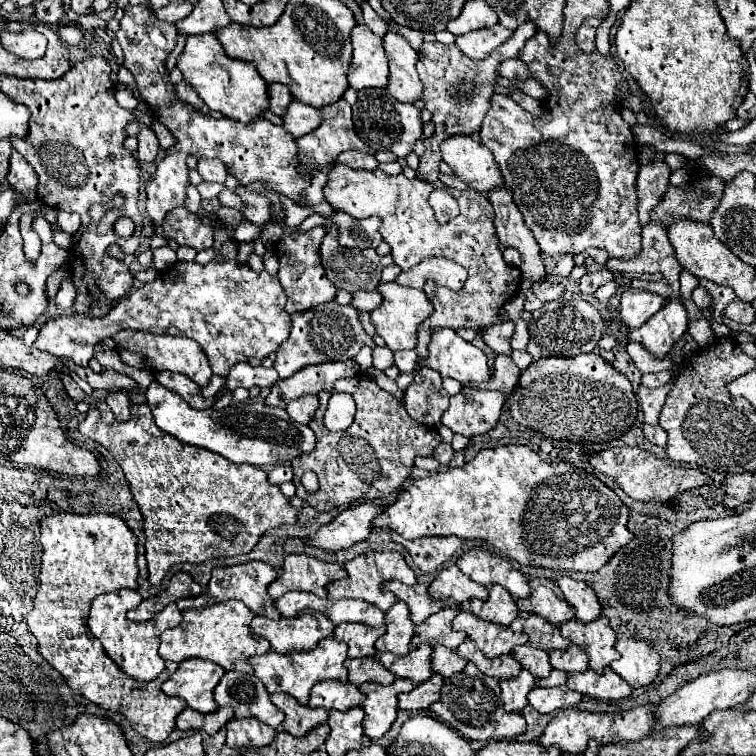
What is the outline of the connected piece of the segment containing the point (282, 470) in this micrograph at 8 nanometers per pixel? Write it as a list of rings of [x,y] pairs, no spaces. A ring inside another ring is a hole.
[[[275,466],[275,470],[269,472],[269,482],[271,484],[283,484],[293,480],[293,472],[289,472],[285,466]]]

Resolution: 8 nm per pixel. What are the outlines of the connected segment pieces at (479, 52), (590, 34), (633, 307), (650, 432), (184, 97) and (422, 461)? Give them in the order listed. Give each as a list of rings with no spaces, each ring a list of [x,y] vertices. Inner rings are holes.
[[[495,24],[491,28],[483,28],[483,30],[475,30],[471,34],[463,34],[463,36],[457,36],[455,44],[457,48],[473,58],[473,60],[481,60],[485,58],[493,48],[497,48],[499,44],[503,44],[513,32],[503,28],[501,24]]]
[[[587,18],[581,28],[577,30],[577,46],[587,50],[587,52],[593,52],[595,50],[595,30],[597,26],[601,24],[599,18]]]
[[[625,288],[621,294],[621,304],[619,304],[621,320],[629,328],[639,328],[663,306],[663,302],[665,298],[659,294]]]
[[[645,424],[643,432],[645,432],[645,438],[649,442],[653,442],[655,446],[665,446],[667,444],[667,432],[659,424]]]
[[[181,80],[181,82],[175,86],[175,90],[177,90],[177,96],[179,96],[181,102],[187,102],[187,104],[191,104],[191,106],[197,108],[197,110],[203,106],[203,100],[199,98],[199,94],[197,94],[185,80]]]
[[[417,456],[417,458],[415,458],[415,468],[423,468],[423,470],[427,470],[427,472],[437,472],[437,470],[439,470],[439,462],[437,462],[433,456],[427,456],[427,458]]]

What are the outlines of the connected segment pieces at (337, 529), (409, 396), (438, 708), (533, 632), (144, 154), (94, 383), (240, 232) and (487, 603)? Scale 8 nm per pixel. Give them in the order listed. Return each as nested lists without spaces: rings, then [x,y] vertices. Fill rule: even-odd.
[[[363,502],[341,512],[333,522],[323,526],[313,538],[307,538],[307,544],[337,552],[363,542],[373,530],[373,518],[381,512],[381,506],[373,502]]]
[[[421,368],[405,390],[405,408],[409,416],[429,428],[439,428],[439,418],[449,406],[449,394],[441,386],[439,372]]]
[[[467,664],[463,672],[457,672],[445,680],[441,698],[429,708],[441,722],[451,726],[459,736],[467,740],[509,740],[523,734],[527,722],[521,712],[505,712],[499,694],[499,680],[493,676],[483,676],[475,664]]]
[[[531,614],[527,620],[525,620],[525,632],[529,634],[529,644],[535,646],[535,648],[541,648],[541,650],[563,650],[567,648],[571,642],[565,640],[559,632],[559,628],[555,628],[553,624],[549,624],[547,620],[543,620],[543,616],[535,616]]]
[[[139,124],[139,134],[137,134],[137,140],[139,140],[139,150],[137,150],[137,158],[141,162],[153,162],[159,154],[159,142],[157,142],[157,136],[155,132],[145,126],[145,124]]]
[[[89,366],[87,368],[75,368],[75,372],[91,384],[93,390],[137,390],[137,382],[133,382],[125,374],[117,374],[115,370],[107,370],[103,374],[93,372]]]
[[[245,220],[245,222],[241,222],[241,224],[235,228],[233,238],[239,240],[239,242],[247,242],[247,240],[253,240],[253,238],[261,236],[261,230],[263,230],[263,226],[255,226],[253,222]]]
[[[493,584],[489,588],[489,596],[485,600],[477,600],[473,598],[469,602],[471,606],[471,612],[483,620],[489,620],[489,622],[497,622],[497,624],[503,624],[503,626],[509,626],[517,616],[527,616],[525,612],[521,612],[511,594],[501,588],[499,584]]]

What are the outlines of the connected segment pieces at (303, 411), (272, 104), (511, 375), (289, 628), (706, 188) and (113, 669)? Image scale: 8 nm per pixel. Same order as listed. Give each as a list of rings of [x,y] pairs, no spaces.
[[[305,396],[299,400],[291,400],[291,404],[287,406],[287,414],[293,420],[297,420],[299,424],[309,424],[313,420],[317,408],[319,408],[317,396]]]
[[[269,84],[267,96],[269,96],[269,108],[277,116],[283,116],[283,108],[287,108],[287,104],[293,100],[289,88],[283,84]]]
[[[501,354],[501,356],[495,358],[495,370],[497,372],[493,374],[493,380],[480,383],[469,382],[466,386],[475,390],[501,390],[501,392],[505,392],[509,396],[513,392],[513,386],[517,384],[517,378],[519,378],[521,370],[513,362],[513,358],[505,356],[505,354]]]
[[[315,612],[315,616],[299,614],[293,618],[281,618],[281,620],[255,616],[249,628],[251,632],[267,638],[277,652],[287,654],[291,650],[315,648],[319,640],[333,636],[335,626],[327,616],[323,616],[321,612]]]
[[[699,178],[697,182],[685,188],[671,186],[659,202],[659,208],[651,210],[651,220],[661,220],[665,226],[669,226],[675,216],[709,222],[721,204],[725,182],[721,178]]]
[[[59,512],[55,516],[45,516],[41,520],[41,566],[35,576],[37,594],[33,598],[31,612],[25,614],[25,622],[29,626],[29,632],[39,642],[41,656],[63,674],[69,688],[89,698],[93,704],[105,708],[123,712],[133,728],[149,738],[151,742],[163,742],[169,736],[169,728],[175,726],[177,714],[187,706],[181,698],[173,698],[161,692],[161,684],[177,670],[175,662],[167,662],[167,668],[151,682],[139,682],[131,676],[123,674],[123,670],[107,656],[101,642],[91,634],[87,628],[87,616],[91,600],[99,594],[115,592],[121,588],[137,588],[137,538],[133,530],[127,526],[127,522],[121,516],[105,514],[105,512],[91,512],[91,514],[73,514],[73,512]]]

